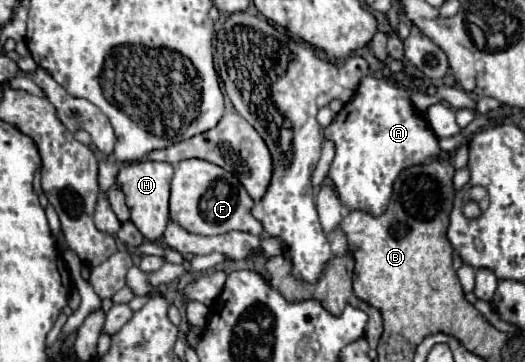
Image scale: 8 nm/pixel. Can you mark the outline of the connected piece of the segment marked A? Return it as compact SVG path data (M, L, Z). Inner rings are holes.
M373 75L361 79L351 101L343 105L323 133L325 139L335 141L337 153L329 169L329 179L333 181L343 207L349 211L365 211L375 217L385 213L393 183L403 169L433 159L449 159L449 153L439 147L437 135L425 117L413 107L409 93L395 83Z

